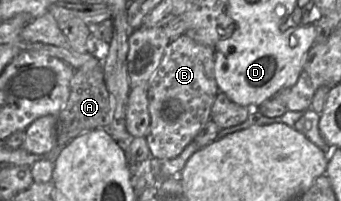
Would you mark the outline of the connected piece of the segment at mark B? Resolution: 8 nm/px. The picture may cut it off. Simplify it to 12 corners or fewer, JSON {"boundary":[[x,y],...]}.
{"boundary":[[183,34],[146,89],[154,158],[210,119],[213,48]]}

